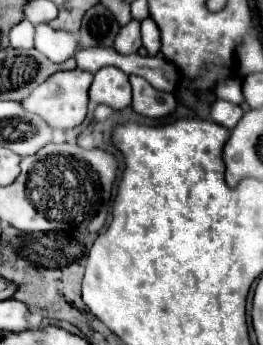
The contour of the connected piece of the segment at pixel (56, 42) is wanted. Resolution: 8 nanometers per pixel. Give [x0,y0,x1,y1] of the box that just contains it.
[34,24,76,62]

